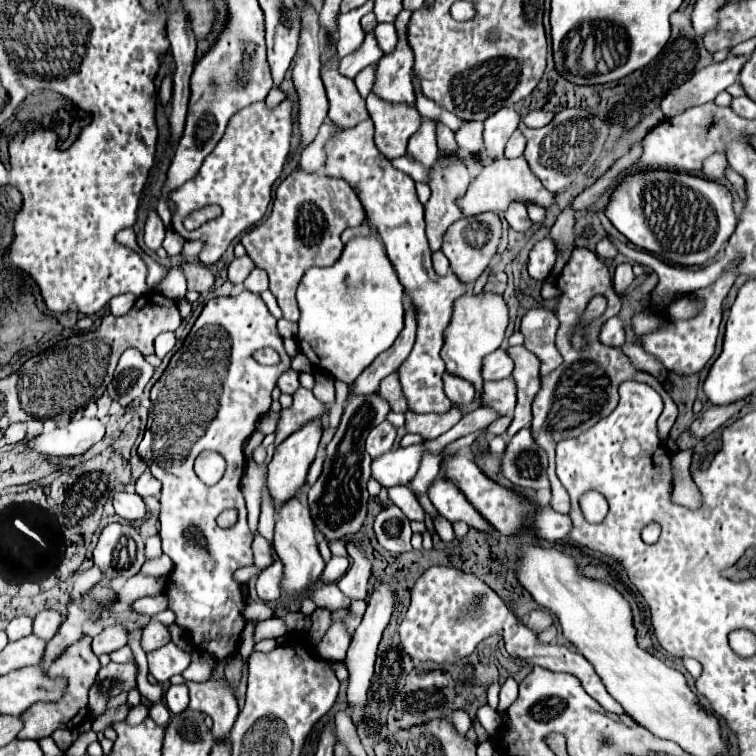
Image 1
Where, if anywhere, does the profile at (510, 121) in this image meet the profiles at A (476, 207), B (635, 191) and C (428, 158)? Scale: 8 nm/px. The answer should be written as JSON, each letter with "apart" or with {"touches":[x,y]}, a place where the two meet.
{"A":{"touches":[494,161]},"B":"apart","C":"apart"}

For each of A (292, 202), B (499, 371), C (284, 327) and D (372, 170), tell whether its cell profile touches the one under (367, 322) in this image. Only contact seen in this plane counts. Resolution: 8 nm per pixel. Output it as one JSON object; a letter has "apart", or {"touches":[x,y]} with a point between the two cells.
{"A":{"touches":[304,274]},"B":"apart","C":{"touches":[297,330]},"D":{"touches":[389,260]}}

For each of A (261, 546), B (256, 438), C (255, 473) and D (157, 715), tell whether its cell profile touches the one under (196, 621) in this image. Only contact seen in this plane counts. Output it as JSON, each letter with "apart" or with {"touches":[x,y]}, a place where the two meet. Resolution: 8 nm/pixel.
{"A":{"touches":[251,550]},"B":{"touches":[243,446]},"C":{"touches":[245,500]},"D":"apart"}

